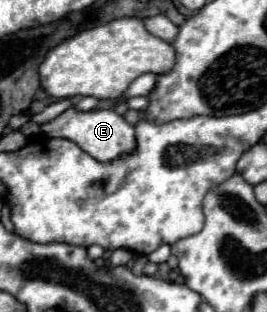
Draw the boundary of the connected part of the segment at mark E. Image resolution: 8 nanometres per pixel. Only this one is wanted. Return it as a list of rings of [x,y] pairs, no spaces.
[[[75,107],[61,113],[57,119],[43,123],[41,133],[45,137],[61,137],[77,143],[85,153],[89,153],[93,159],[101,163],[115,161],[127,153],[135,153],[137,139],[135,139],[135,127],[129,125],[121,115],[107,109],[95,109],[95,111],[77,111]]]

